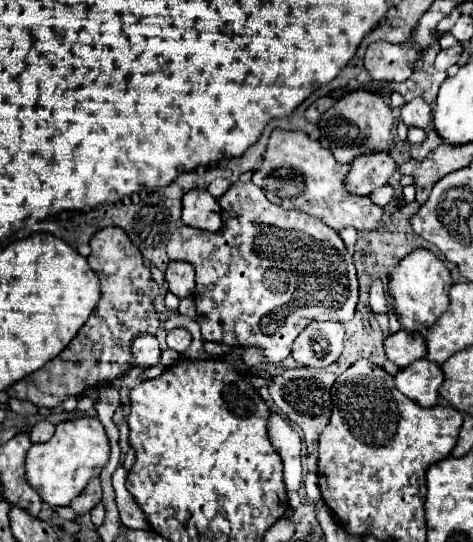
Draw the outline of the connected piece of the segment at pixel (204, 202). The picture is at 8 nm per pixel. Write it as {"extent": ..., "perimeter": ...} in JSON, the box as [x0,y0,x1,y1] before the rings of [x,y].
{"extent":[182,189,222,231],"perimeter":[[[192,189],[182,199],[182,221],[196,229],[218,231],[222,227],[222,209],[206,189]]]}

